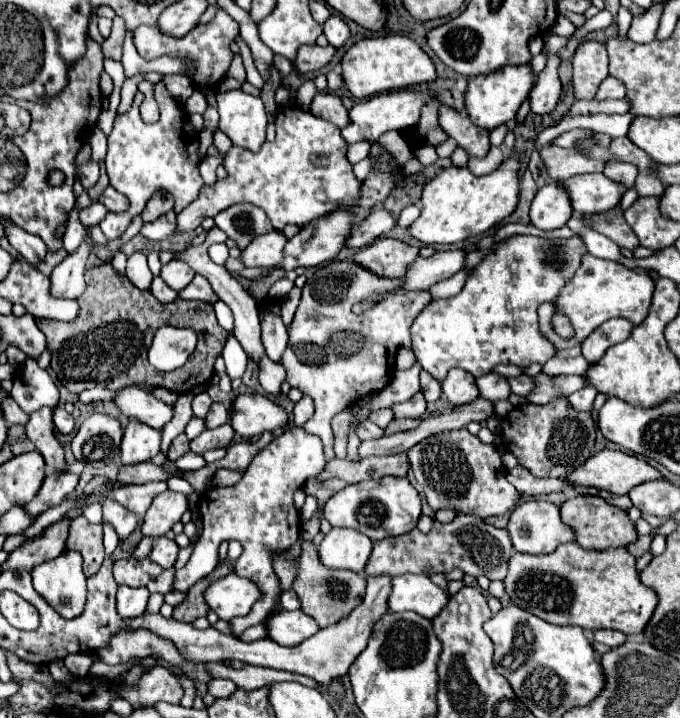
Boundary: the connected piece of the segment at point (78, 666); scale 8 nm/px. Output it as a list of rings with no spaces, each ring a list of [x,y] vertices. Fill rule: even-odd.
[[[70,655],[68,659],[64,659],[64,665],[70,673],[74,673],[76,677],[86,677],[86,671],[88,667],[98,661],[98,657],[88,657],[88,655]]]

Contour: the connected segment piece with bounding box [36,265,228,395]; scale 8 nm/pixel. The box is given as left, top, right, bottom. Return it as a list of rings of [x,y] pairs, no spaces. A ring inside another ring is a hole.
[[[96,265],[86,271],[86,291],[78,297],[78,319],[64,323],[52,319],[36,319],[40,331],[48,337],[48,349],[52,351],[52,369],[70,393],[82,393],[86,389],[104,387],[120,389],[124,385],[148,385],[164,387],[178,395],[190,393],[200,385],[206,385],[214,375],[216,357],[222,355],[228,331],[224,331],[214,315],[212,305],[202,301],[172,301],[160,303],[150,291],[134,287],[126,277],[118,277],[112,265]],[[162,325],[192,327],[198,335],[198,347],[184,367],[162,373],[152,369],[146,359],[146,349],[152,343],[154,333]]]

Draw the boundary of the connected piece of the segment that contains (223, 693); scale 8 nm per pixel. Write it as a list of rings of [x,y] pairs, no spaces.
[[[214,679],[210,685],[208,685],[208,691],[210,695],[214,697],[232,697],[232,691],[236,691],[236,683],[230,681],[230,679]]]

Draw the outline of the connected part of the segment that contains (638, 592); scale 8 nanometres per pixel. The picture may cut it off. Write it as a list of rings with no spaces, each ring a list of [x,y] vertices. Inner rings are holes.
[[[564,543],[548,555],[512,555],[504,589],[514,605],[548,623],[578,625],[592,631],[616,629],[636,635],[652,617],[658,597],[640,583],[634,563],[636,559],[626,549],[592,551],[576,543]]]

